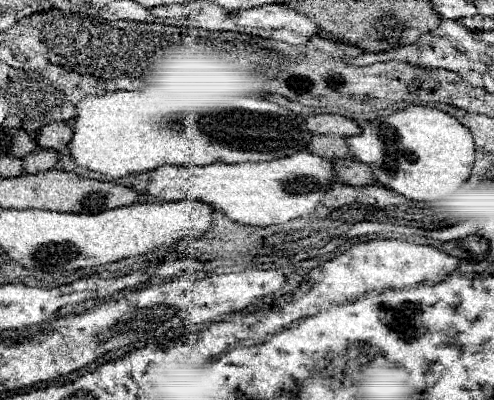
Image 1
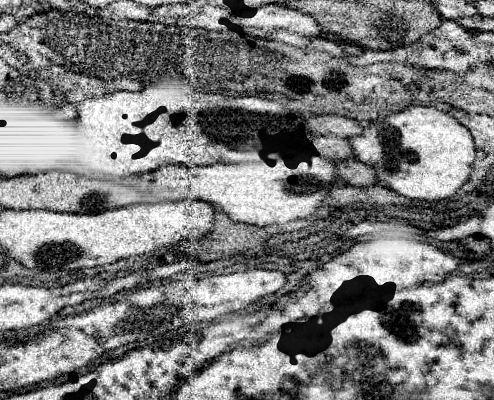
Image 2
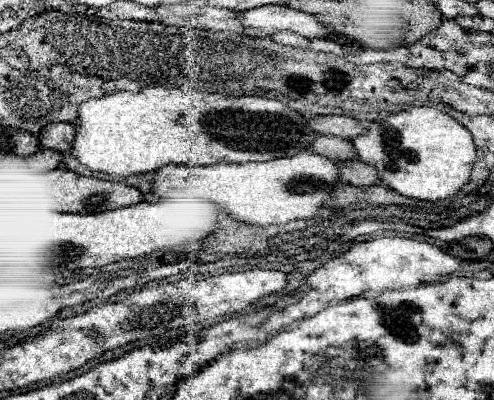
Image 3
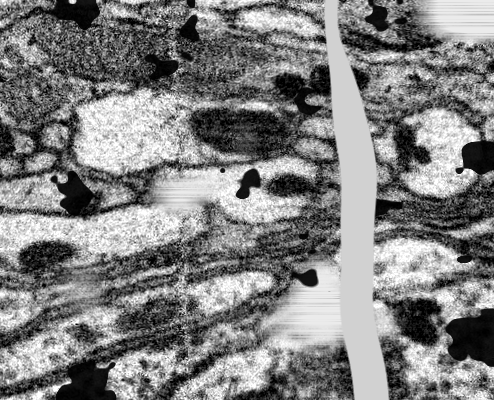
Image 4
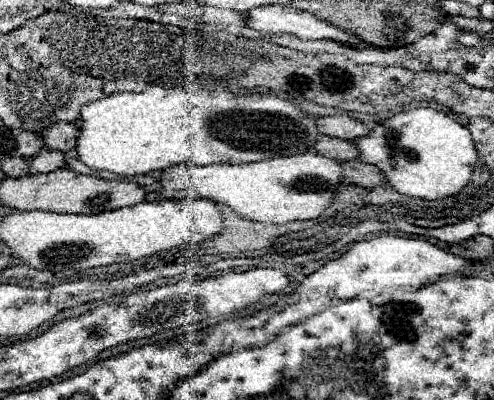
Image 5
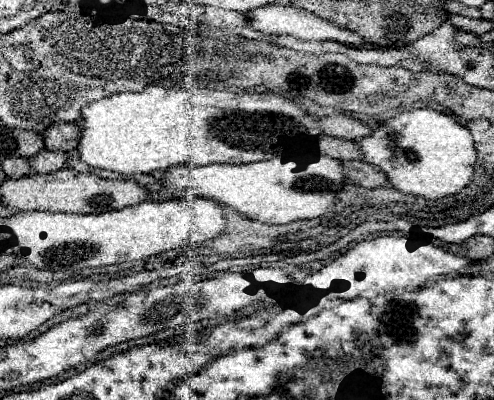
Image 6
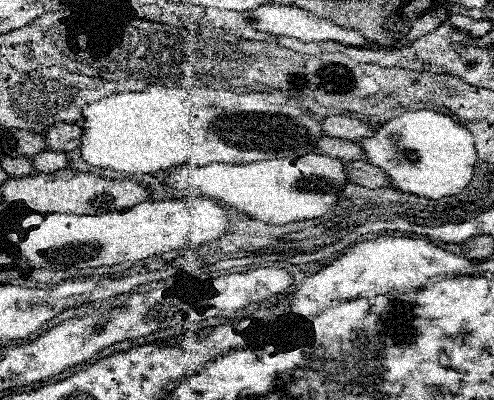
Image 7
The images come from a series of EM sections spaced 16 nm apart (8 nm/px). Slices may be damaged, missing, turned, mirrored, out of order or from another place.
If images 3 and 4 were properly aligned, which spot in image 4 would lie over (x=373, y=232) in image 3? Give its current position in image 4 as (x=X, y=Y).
(x=388, y=231)

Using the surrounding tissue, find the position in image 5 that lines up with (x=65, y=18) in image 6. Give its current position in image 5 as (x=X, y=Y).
(x=65, y=18)

